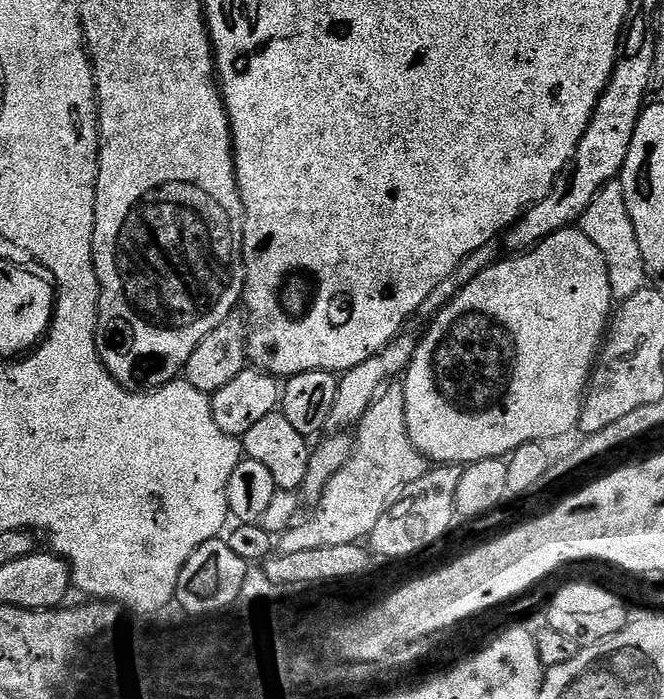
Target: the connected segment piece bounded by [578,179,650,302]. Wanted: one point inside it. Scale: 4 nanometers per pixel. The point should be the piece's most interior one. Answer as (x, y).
(606, 222)

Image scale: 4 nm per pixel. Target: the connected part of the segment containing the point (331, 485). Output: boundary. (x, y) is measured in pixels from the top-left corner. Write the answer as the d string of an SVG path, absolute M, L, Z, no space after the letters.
M392 382L376 396L359 423L355 425L354 443L348 461L330 478L322 498L311 509L309 520L293 523L287 532L279 533L279 555L298 554L301 550L318 550L322 546L346 546L367 541L378 518L396 503L410 482L418 482L430 467L410 442L406 426L404 385Z

